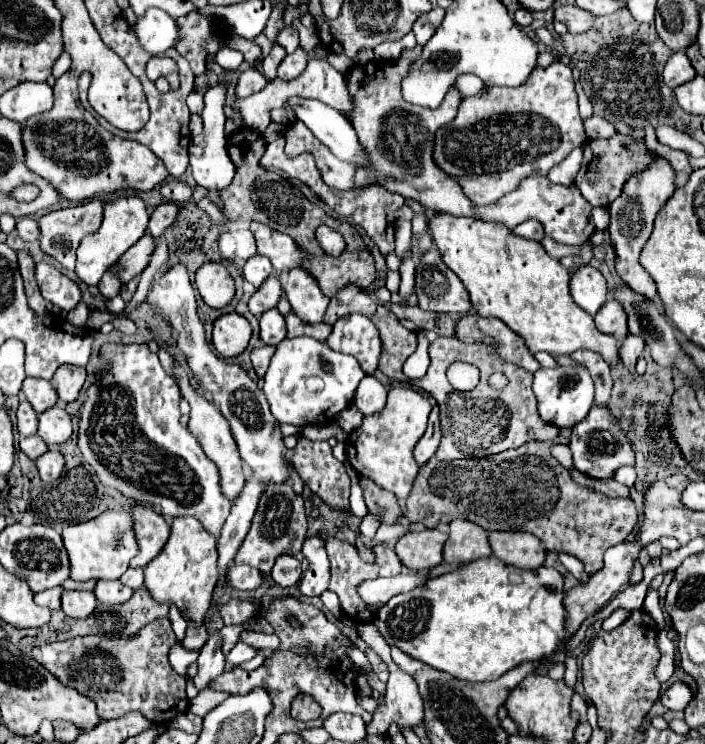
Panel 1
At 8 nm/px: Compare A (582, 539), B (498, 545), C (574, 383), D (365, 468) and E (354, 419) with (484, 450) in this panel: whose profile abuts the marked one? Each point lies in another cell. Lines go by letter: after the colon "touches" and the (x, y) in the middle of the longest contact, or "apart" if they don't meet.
A: touches (495, 454)
B: apart
C: touches (537, 405)
D: touches (415, 388)
E: apart

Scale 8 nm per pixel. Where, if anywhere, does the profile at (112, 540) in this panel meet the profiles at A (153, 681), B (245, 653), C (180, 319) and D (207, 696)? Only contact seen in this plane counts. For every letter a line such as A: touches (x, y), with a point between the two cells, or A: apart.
A: apart
B: apart
C: apart
D: apart

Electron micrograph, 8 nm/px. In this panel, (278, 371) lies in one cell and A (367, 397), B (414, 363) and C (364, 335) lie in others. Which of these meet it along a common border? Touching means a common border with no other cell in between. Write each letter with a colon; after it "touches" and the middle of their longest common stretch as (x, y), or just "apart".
A: touches (356, 388)
B: apart
C: touches (347, 354)

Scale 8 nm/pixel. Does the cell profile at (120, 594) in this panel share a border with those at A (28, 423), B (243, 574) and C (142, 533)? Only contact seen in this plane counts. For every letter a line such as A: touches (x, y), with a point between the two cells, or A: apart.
A: apart
B: apart
C: apart

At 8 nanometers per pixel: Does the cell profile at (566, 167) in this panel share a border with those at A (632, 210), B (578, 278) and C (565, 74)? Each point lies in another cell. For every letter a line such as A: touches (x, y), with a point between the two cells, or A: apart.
A: apart
B: apart
C: touches (562, 160)

